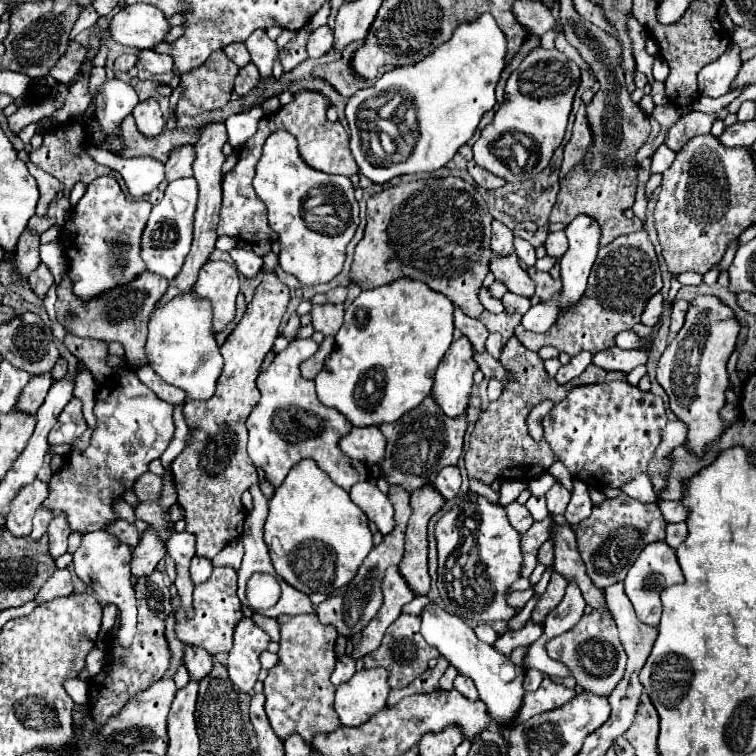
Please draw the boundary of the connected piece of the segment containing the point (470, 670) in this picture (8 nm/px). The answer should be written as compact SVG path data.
M430 601L422 611L422 637L440 651L462 675L470 677L476 683L480 699L486 703L488 713L496 723L510 723L512 715L520 709L520 699L524 697L524 677L526 671L520 665L514 665L508 657L500 655L492 645L480 641L472 627L468 627L460 617L450 615L438 603Z

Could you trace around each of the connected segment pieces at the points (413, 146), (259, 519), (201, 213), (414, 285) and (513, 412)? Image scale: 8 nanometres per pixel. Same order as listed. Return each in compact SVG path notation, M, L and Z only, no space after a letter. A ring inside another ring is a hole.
M480 15L472 23L462 23L450 41L440 45L432 55L424 57L412 67L396 67L386 71L372 87L358 91L350 97L346 105L346 117L350 127L350 151L358 163L358 169L376 185L384 185L390 179L406 173L436 171L444 167L456 151L468 143L474 135L482 115L490 111L496 103L496 83L504 69L506 39L492 15ZM390 89L396 89L400 95L406 95L408 103L416 111L416 129L418 133L406 133L406 143L396 149L396 153L386 153L382 145L372 145L370 129L360 131L358 107L364 101L386 95Z
M250 487L252 499L254 499L254 507L252 511L248 511L246 515L246 527L244 527L244 535L242 535L242 543L244 543L244 559L242 559L242 567L238 573L238 597L242 601L242 605L246 603L246 581L250 579L252 573L274 573L270 557L268 557L268 545L264 543L262 537L262 527L268 515L268 499L264 497L264 493L260 491L260 487Z
M210 121L206 123L200 133L198 133L198 141L192 145L194 147L194 179L198 181L198 189L200 189L200 199L198 199L198 209L196 209L196 219L194 219L194 241L192 241L192 251L188 253L182 271L176 275L176 279L170 281L168 291L164 293L164 297L158 301L158 305L170 301L172 297L188 291L194 287L196 279L198 279L198 271L200 267L208 261L210 253L214 251L214 241L216 241L216 225L218 225L218 213L220 213L220 203L222 203L222 163L226 161L222 147L226 143L226 127L222 123Z
M396 279L392 283L386 283L382 287L376 287L372 291L362 291L354 303L346 309L346 317L344 317L344 325L340 327L338 335L336 335L336 345L334 345L334 351L330 353L330 357L326 359L324 363L324 369L316 375L316 393L318 393L318 399L328 405L328 407L336 407L340 413L348 415L348 419L352 421L352 425L356 427L364 427L364 425L382 425L382 423L394 423L398 421L404 413L408 413L410 409L418 407L424 397L430 395L432 391L432 385L434 385L434 373L446 353L446 349L450 347L452 339L454 339L454 303L444 295L444 293L438 293L434 289L430 289L426 283L422 281L416 281L416 279Z
M510 337L508 343L504 345L502 351L502 361L508 369L512 369L512 373L516 375L516 381L508 381L500 395L498 401L488 405L488 411L480 415L478 423L476 423L476 431L470 439L470 449L464 455L466 461L466 471L470 479L478 479L480 483L490 485L494 479L518 479L518 481L530 481L540 477L542 473L548 471L548 467L552 465L552 461L556 459L552 455L552 449L548 447L548 443L536 443L528 429L526 429L526 417L528 411L538 405L544 399L552 399L552 401L560 401L564 399L564 395L556 395L561 385L556 379L552 379L538 353L528 351L516 337Z

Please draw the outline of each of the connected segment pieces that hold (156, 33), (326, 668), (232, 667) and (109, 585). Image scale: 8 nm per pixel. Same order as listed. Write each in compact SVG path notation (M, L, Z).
M126 5L110 19L110 37L134 49L152 49L168 33L168 21L152 5Z
M316 613L304 615L282 615L278 617L280 625L280 649L278 663L268 671L264 681L266 695L266 715L274 733L284 739L290 733L298 733L306 743L312 741L316 733L334 731L342 723L334 711L334 691L330 675L336 665L336 627L326 625L318 619Z
M242 619L236 627L234 647L228 657L228 673L234 685L238 685L244 693L252 693L252 687L260 673L260 653L268 647L268 635L252 621Z
M94 531L82 537L82 545L74 553L74 573L90 587L94 587L96 595L102 603L112 603L120 611L120 625L116 629L116 641L124 649L132 647L132 639L136 635L136 597L130 573L132 551L120 539L110 535L108 531Z

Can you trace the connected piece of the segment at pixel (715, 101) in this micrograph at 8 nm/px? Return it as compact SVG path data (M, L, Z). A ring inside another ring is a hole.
M744 85L744 87L740 87L740 89L734 89L734 91L730 91L730 93L722 95L722 97L700 97L700 99L692 105L692 109L702 111L702 113L708 113L708 115L714 115L714 113L718 113L722 107L726 107L730 101L734 101L736 97L740 97L740 93L742 93L746 87L748 87L748 85Z

